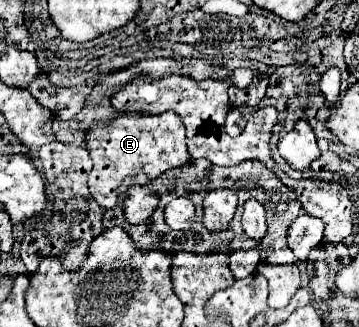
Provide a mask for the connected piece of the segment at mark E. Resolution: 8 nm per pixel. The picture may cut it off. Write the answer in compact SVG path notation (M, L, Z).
M165 111L161 115L117 113L109 125L97 125L89 131L89 141L85 147L93 159L89 191L93 199L105 209L111 209L117 203L117 187L127 175L137 175L143 171L149 175L149 179L155 179L167 169L181 167L189 161L185 125L175 111Z

